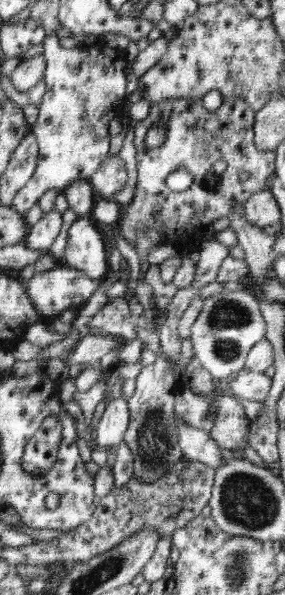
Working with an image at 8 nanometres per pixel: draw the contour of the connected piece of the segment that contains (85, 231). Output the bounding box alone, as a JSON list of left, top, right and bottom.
[61,215,107,279]

